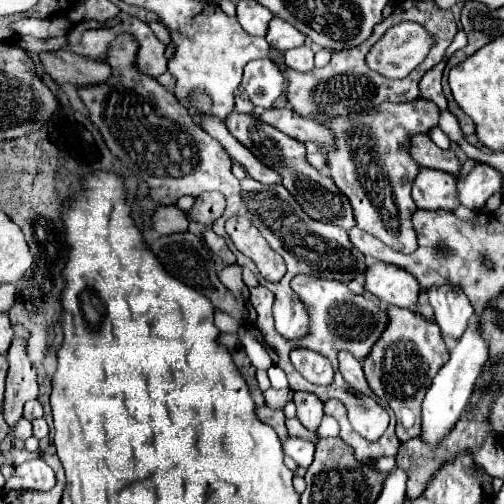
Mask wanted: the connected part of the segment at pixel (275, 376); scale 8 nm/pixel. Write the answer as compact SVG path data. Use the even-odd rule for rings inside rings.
M271 366L271 368L267 370L267 374L273 388L287 388L287 376L285 376L283 370L279 370L277 366Z

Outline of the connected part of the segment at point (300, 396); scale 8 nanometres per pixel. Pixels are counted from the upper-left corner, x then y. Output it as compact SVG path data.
M295 392L293 402L297 406L297 418L301 420L301 424L307 430L317 432L323 418L323 402L309 392Z

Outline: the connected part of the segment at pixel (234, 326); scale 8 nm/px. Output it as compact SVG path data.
M215 312L215 326L219 326L221 332L237 332L241 324L233 316L227 316L223 312Z

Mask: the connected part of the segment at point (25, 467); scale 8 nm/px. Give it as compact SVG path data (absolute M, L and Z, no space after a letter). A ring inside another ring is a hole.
M41 458L16 466L5 484L7 490L41 490L41 492L47 492L53 486L55 486L55 472Z

